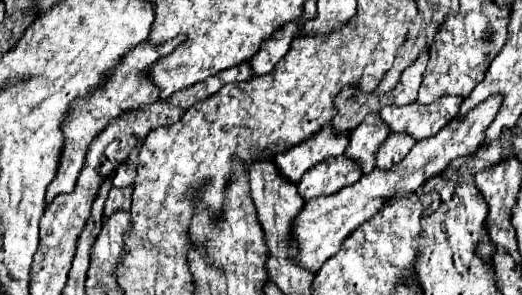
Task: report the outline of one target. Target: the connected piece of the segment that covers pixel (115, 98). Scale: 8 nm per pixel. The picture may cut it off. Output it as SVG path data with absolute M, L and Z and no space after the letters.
M176 38L176 42L168 42L164 46L152 46L148 42L138 44L132 50L132 54L128 54L128 60L124 60L124 68L120 68L120 72L116 72L116 80L112 80L112 84L108 84L108 88L104 88L104 92L100 92L100 96L92 96L92 100L80 100L80 104L76 104L76 108L72 108L72 116L68 116L68 120L64 122L64 134L68 136L68 144L64 144L64 162L60 162L60 172L56 174L56 180L52 180L52 184L48 186L48 202L52 202L62 192L72 192L72 188L76 186L76 178L84 166L88 144L110 124L110 120L124 116L132 110L150 106L152 102L158 100L156 88L152 88L152 84L148 84L148 80L142 80L140 70L148 68L160 56L166 56L166 52L170 52L178 44L180 44L178 38Z

